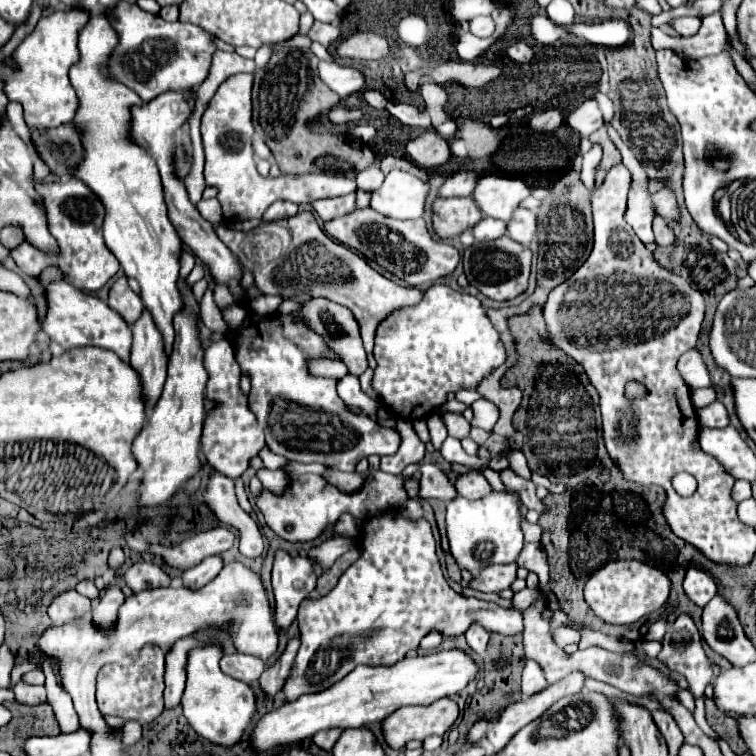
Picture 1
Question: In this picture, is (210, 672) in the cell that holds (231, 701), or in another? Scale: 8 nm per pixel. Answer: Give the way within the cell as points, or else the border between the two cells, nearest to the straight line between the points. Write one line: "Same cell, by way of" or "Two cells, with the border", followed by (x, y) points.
Same cell, by way of (224, 685)

